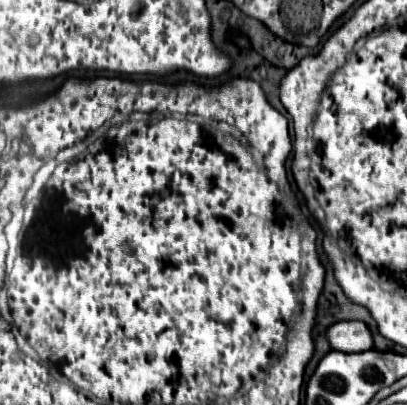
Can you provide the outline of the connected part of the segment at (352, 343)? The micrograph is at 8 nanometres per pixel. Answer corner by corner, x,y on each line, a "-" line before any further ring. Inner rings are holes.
340,321
328,329
332,349
342,353
360,353
374,347
372,333
362,321

